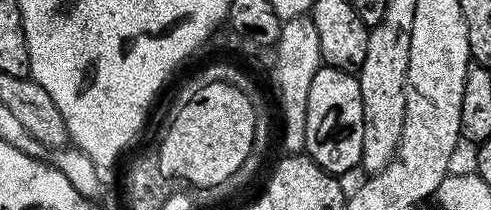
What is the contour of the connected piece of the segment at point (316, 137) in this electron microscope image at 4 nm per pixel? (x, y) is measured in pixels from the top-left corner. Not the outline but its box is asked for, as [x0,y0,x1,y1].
[303,65,362,175]

